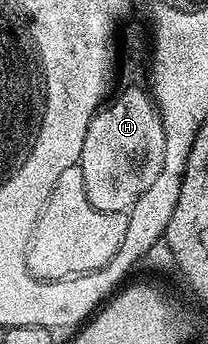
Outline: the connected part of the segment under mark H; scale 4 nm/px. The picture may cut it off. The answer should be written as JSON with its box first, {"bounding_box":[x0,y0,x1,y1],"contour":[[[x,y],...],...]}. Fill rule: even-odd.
{"bounding_box":[83,91,165,213],"contour":[[[141,91],[120,92],[119,97],[113,97],[113,107],[89,127],[89,139],[85,139],[85,175],[83,189],[86,191],[87,201],[103,213],[128,213],[132,211],[135,201],[151,189],[153,175],[157,174],[157,167],[163,167],[165,156],[161,154],[161,139],[165,136],[164,120],[153,115],[153,107],[149,107],[149,99],[141,95]]]}

